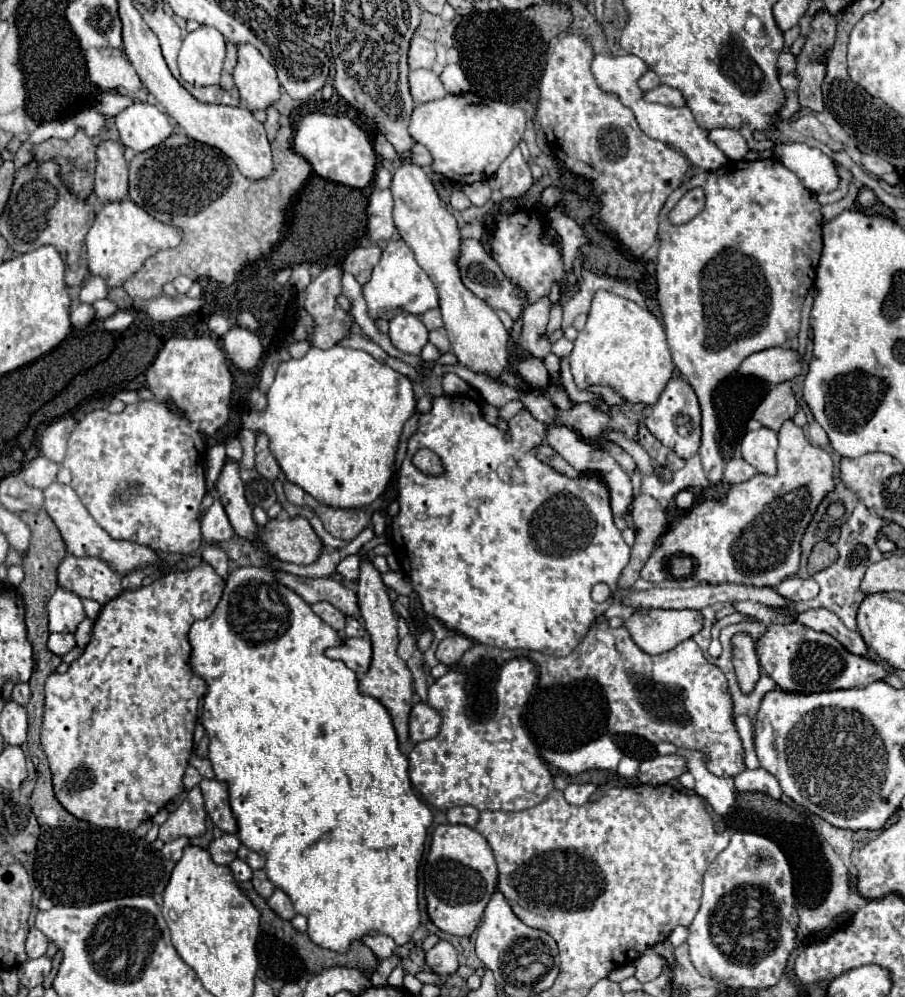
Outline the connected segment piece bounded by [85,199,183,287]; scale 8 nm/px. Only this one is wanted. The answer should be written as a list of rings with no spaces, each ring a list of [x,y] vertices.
[[[131,199],[105,203],[85,237],[89,271],[93,275],[101,275],[109,287],[119,287],[143,265],[147,257],[155,255],[161,249],[177,247],[181,243],[181,237],[181,229],[153,219],[153,215],[149,215],[143,207],[137,207],[137,203]]]

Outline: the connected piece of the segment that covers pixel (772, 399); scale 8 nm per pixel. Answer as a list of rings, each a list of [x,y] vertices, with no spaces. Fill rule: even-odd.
[[[785,381],[785,383],[779,383],[777,387],[773,387],[765,395],[765,399],[755,409],[753,417],[757,421],[761,421],[765,427],[779,431],[785,421],[795,417],[797,409],[799,409],[799,403],[795,399],[793,387],[791,387],[789,381]]]

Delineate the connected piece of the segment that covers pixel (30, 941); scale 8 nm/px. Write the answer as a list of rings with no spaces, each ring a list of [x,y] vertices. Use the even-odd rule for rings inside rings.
[[[31,927],[29,929],[29,935],[27,935],[27,943],[25,943],[29,959],[35,959],[35,957],[45,955],[47,953],[47,943],[49,941],[45,939],[45,935],[37,927]]]

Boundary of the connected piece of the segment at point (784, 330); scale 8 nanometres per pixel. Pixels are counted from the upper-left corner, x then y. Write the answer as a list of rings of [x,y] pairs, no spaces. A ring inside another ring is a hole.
[[[757,159],[757,161],[729,161],[727,165],[723,165],[721,169],[717,171],[703,171],[699,175],[695,175],[693,179],[685,181],[681,187],[677,187],[665,207],[661,209],[659,213],[659,253],[657,253],[657,299],[659,299],[659,305],[661,305],[661,313],[663,313],[663,327],[665,327],[665,333],[667,333],[667,343],[669,343],[669,349],[671,349],[671,355],[673,355],[673,363],[675,367],[681,371],[681,375],[691,383],[693,391],[697,393],[697,399],[699,399],[699,407],[701,407],[701,429],[703,429],[703,435],[701,435],[701,447],[699,447],[699,455],[701,455],[701,463],[703,463],[703,469],[709,477],[711,483],[719,483],[723,479],[723,469],[725,469],[725,459],[721,457],[719,453],[719,447],[717,447],[717,417],[715,417],[715,409],[713,409],[713,389],[717,387],[719,381],[723,381],[727,375],[735,373],[739,369],[739,365],[753,353],[757,351],[763,351],[763,349],[771,349],[771,347],[779,347],[783,345],[787,339],[793,339],[797,337],[799,333],[799,325],[801,325],[801,307],[803,307],[803,301],[805,301],[805,295],[807,291],[811,289],[813,281],[815,281],[815,269],[817,269],[817,263],[819,263],[819,255],[821,255],[821,227],[823,227],[823,217],[821,217],[821,205],[815,197],[815,193],[811,193],[807,187],[803,187],[803,183],[799,181],[799,177],[789,171],[785,165],[781,165],[777,159]],[[695,187],[701,187],[705,191],[705,209],[695,215],[691,221],[683,223],[683,225],[673,225],[669,221],[669,211],[679,203],[679,199],[695,189]]]

